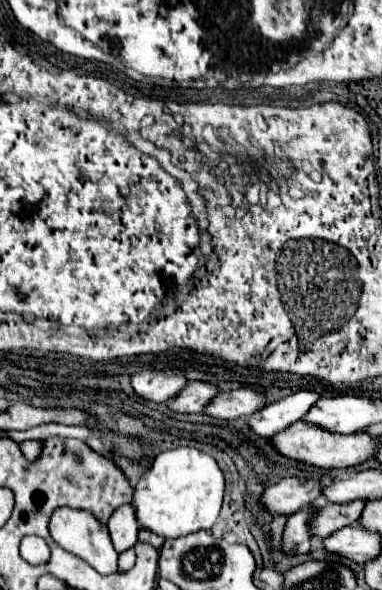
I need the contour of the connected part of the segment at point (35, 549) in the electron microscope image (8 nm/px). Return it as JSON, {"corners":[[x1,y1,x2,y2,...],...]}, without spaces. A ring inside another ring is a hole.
{"corners":[[26,536,20,544,20,554,30,564,42,564,42,562,48,562,50,558,50,550,46,542,38,536]]}

